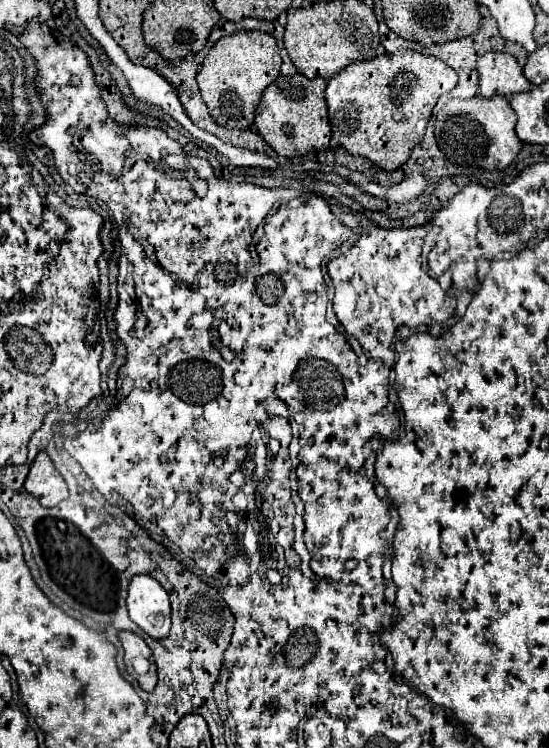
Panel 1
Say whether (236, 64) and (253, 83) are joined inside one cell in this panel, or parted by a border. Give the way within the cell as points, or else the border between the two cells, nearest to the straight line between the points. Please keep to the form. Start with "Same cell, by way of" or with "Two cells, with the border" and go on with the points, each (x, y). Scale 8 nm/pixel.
Same cell, by way of (254, 77)

